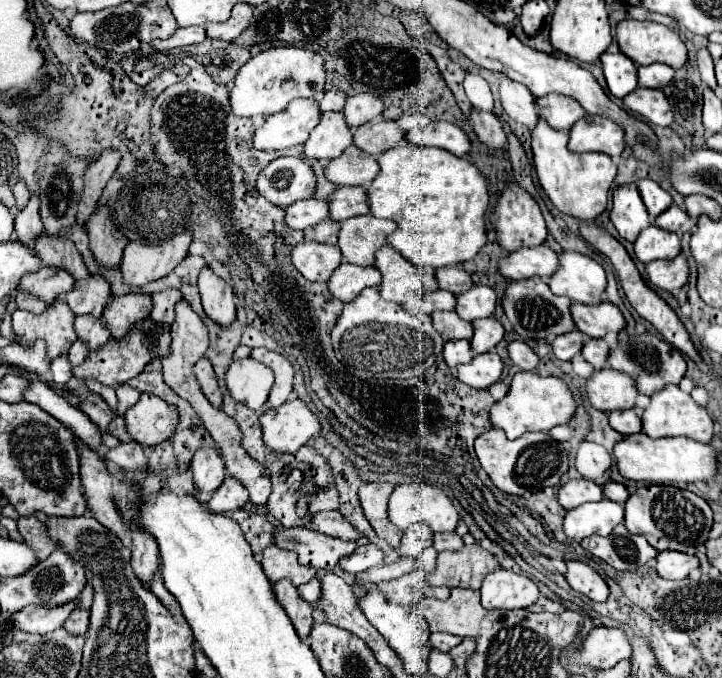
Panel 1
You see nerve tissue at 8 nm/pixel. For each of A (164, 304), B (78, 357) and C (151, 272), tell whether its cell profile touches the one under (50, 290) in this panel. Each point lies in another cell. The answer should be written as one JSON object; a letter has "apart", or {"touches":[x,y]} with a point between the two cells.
{"A":"apart","B":"apart","C":"apart"}

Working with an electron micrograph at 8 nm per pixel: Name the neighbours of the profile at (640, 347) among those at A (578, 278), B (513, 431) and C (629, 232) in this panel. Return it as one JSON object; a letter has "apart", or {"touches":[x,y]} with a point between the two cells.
{"A":"apart","B":"apart","C":"apart"}

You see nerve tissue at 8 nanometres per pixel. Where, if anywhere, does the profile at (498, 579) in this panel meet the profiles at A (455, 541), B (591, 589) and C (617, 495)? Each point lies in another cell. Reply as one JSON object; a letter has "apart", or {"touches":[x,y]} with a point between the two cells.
{"A":"apart","B":"apart","C":"apart"}

